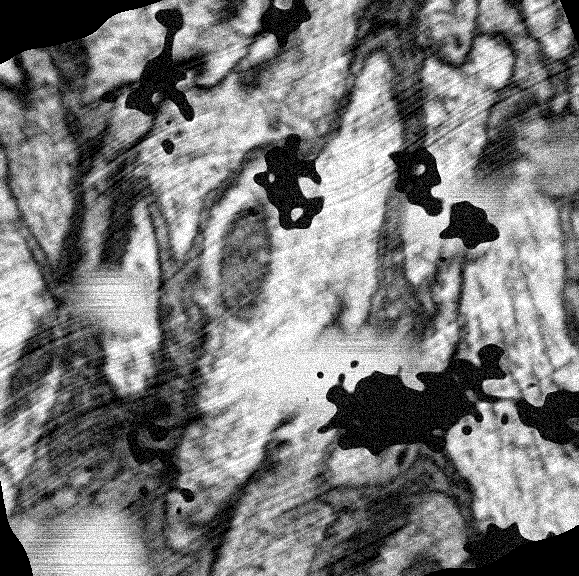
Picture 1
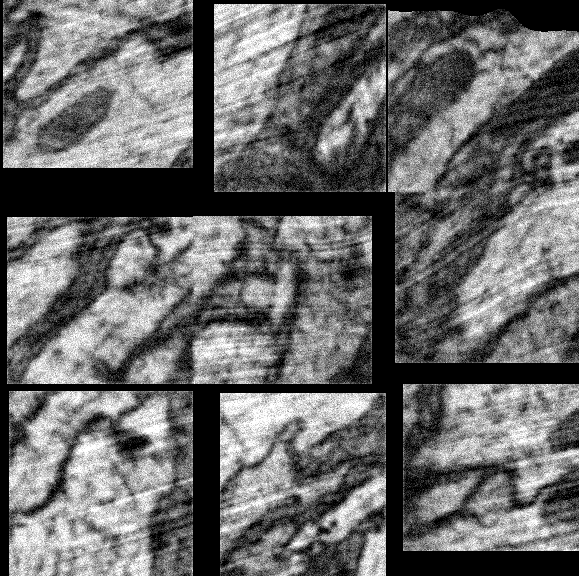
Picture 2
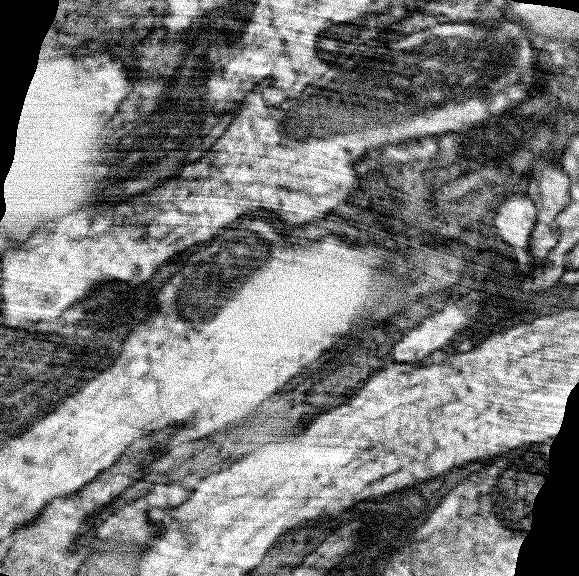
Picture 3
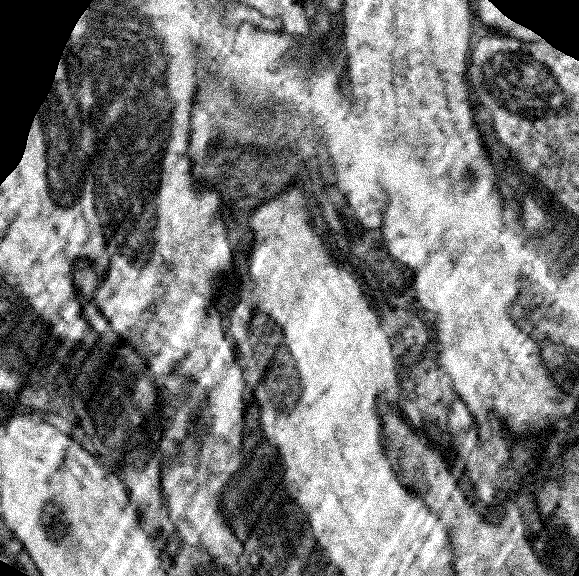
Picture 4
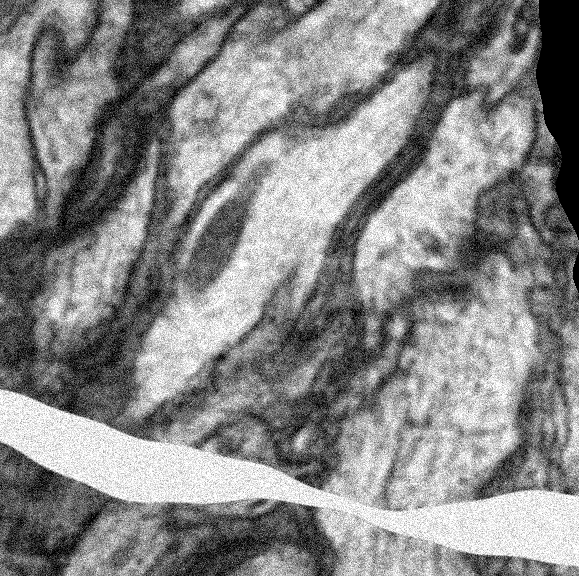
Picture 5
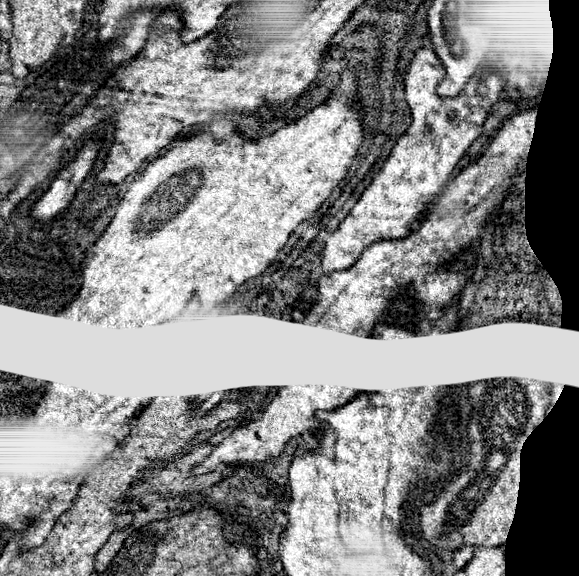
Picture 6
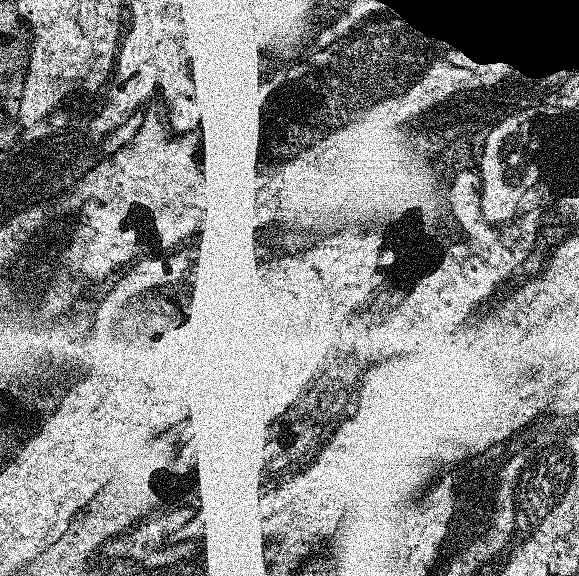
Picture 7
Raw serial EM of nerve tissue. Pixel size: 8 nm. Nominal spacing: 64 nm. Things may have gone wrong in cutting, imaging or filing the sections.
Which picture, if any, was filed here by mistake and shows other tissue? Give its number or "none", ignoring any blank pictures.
none

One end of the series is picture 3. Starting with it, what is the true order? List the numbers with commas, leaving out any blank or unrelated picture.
3, 4, 7, 6, 2, 1, 5

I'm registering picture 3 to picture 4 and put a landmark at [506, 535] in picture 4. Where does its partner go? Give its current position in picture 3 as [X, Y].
[83, 540]

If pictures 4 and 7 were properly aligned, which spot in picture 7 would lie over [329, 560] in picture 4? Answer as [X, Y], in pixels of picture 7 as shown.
[12, 456]

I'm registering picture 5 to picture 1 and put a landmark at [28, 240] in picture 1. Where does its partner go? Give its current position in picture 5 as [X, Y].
[32, 161]

